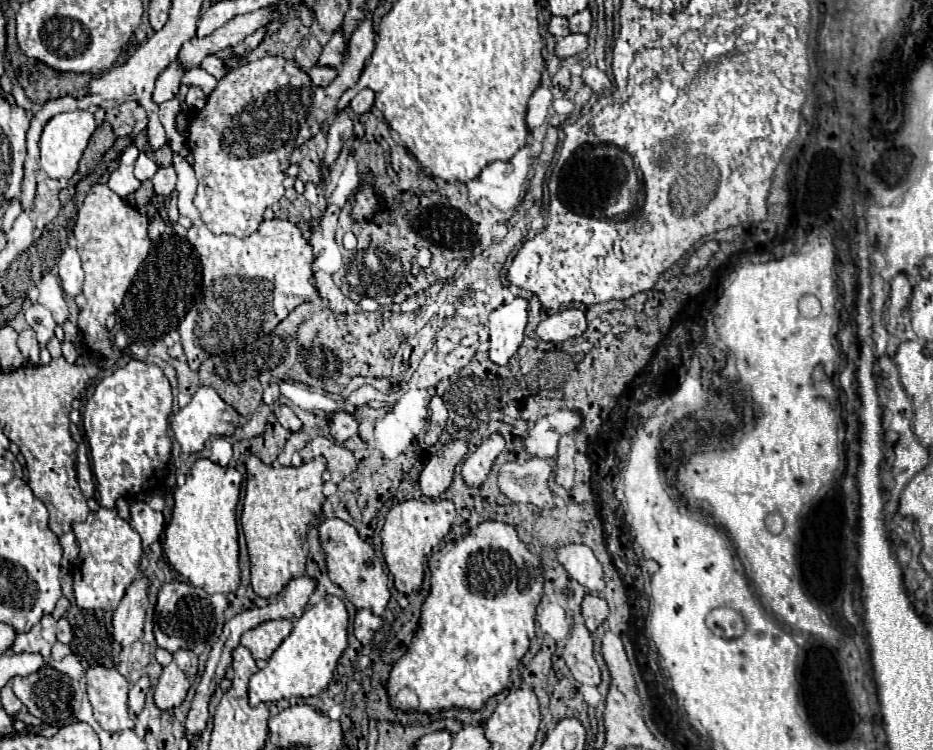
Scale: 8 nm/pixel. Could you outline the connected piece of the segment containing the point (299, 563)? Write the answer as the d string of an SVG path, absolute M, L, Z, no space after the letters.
M249 456L247 494L243 502L241 526L247 540L251 562L251 586L257 596L271 598L281 592L289 580L305 574L307 530L323 504L325 458L317 456L301 466L271 466Z

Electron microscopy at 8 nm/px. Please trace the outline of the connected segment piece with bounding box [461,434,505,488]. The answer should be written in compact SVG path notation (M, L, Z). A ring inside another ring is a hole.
M491 434L473 454L469 454L463 462L461 476L469 488L481 488L489 474L495 458L505 450L505 440L499 434Z

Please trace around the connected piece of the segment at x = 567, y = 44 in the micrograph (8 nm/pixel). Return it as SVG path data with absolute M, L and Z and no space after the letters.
M569 34L565 38L559 38L555 44L555 56L559 60L565 60L569 56L581 54L587 48L587 36L583 34Z

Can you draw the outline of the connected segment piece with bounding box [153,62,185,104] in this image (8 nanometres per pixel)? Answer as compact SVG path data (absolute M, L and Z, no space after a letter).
M173 62L173 64L157 78L155 92L153 92L153 102L161 104L161 102L167 102L167 100L175 98L177 92L179 92L179 80L181 80L183 74L185 74L185 70L181 70L181 68L177 66L177 62Z

